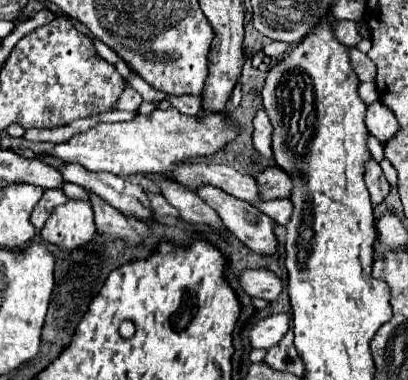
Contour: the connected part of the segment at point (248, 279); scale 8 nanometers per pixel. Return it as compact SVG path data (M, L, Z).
M244 269L238 283L246 295L266 301L274 301L282 291L282 281L268 269Z

